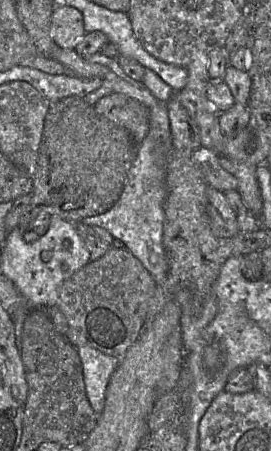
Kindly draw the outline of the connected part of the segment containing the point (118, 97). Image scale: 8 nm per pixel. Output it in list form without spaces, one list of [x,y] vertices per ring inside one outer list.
[[[112,92],[94,105],[100,116],[125,128],[140,145],[150,131],[150,112],[141,102],[124,94]]]

